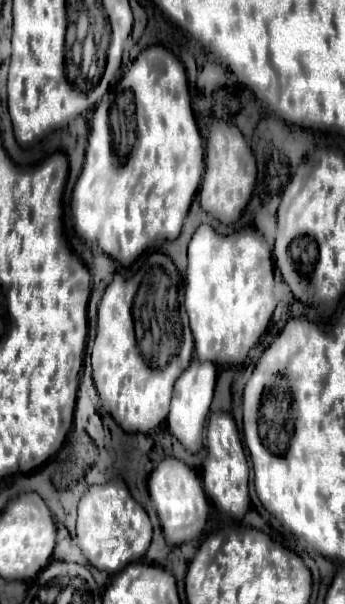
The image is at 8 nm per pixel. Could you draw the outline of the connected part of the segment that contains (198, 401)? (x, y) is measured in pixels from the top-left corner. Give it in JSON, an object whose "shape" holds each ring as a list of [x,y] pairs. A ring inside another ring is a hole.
{"shape":[[[193,358],[189,368],[175,382],[171,412],[167,416],[167,428],[189,452],[197,452],[203,444],[203,426],[205,426],[205,418],[209,414],[209,406],[213,400],[217,372],[219,372],[219,366],[215,362],[201,362]]]}

